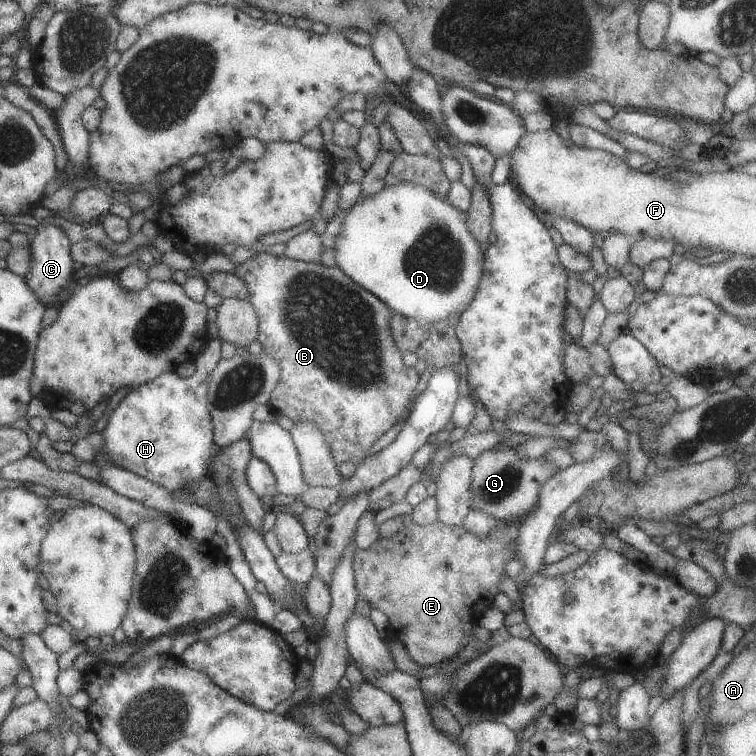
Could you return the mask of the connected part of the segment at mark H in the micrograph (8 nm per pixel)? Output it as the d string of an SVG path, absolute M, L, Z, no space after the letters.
M212 338L209 346L196 358L196 370L189 378L181 378L175 372L164 372L154 380L144 383L136 390L130 391L114 408L109 417L106 429L101 432L106 443L100 453L106 455L114 466L122 467L150 482L167 488L171 493L182 490L188 483L209 477L207 462L215 446L213 442L212 419L208 410L207 390L209 374L221 359L221 340Z

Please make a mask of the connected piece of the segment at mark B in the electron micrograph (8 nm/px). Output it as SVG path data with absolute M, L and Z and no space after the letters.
M260 250L255 256L248 258L246 262L238 263L233 272L246 283L249 292L248 301L254 307L259 320L257 339L260 340L263 351L268 357L276 360L281 370L278 382L271 392L269 404L277 414L288 417L293 423L299 423L300 421L316 423L324 435L325 443L328 445L331 457L338 468L348 461L357 466L368 457L368 452L370 452L374 442L385 432L388 432L406 414L407 406L413 400L414 388L416 388L419 381L418 372L414 367L404 366L402 362L403 352L396 346L389 327L389 318L393 311L387 304L384 304L383 300L359 287L336 266L326 267L320 262L309 263L278 256L280 254L273 256L271 253L266 253L265 250Z

